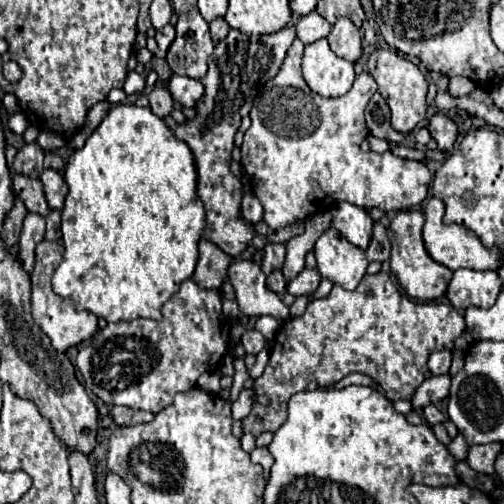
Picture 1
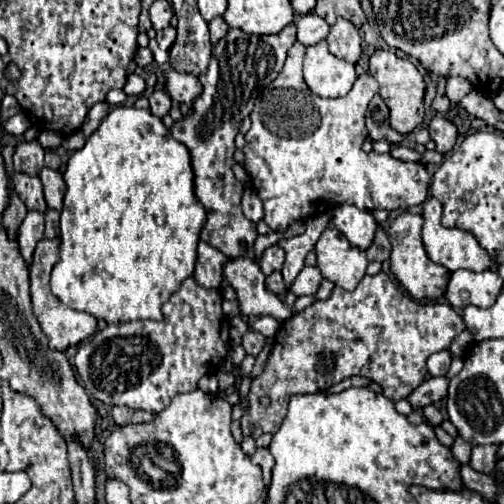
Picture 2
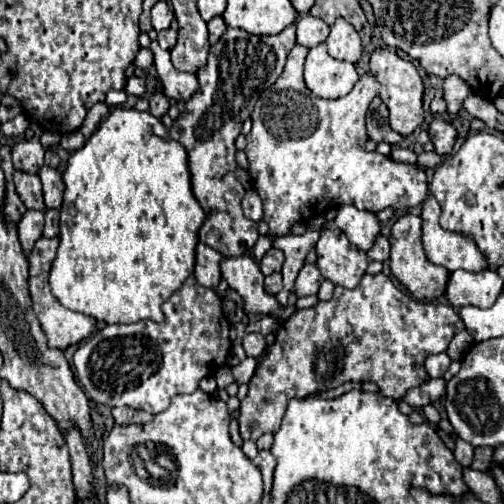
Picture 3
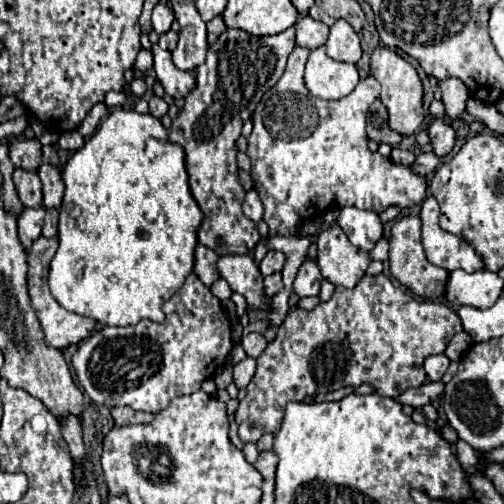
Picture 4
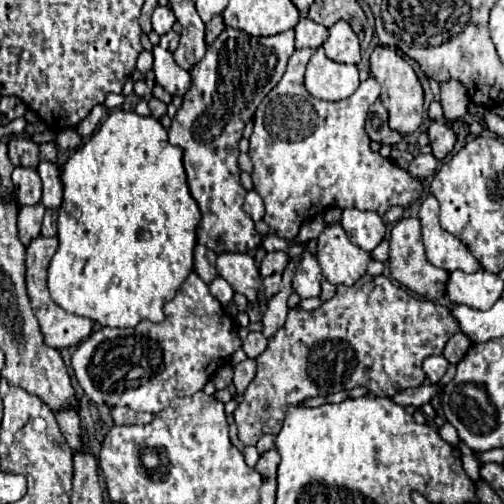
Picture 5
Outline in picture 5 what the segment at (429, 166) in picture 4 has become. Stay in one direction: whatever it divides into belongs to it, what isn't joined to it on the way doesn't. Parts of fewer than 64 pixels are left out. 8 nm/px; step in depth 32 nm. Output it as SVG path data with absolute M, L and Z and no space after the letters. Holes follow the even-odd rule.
M420 154L410 162L410 166L406 170L414 180L426 180L426 176L434 174L436 164L438 164L438 160L432 154Z

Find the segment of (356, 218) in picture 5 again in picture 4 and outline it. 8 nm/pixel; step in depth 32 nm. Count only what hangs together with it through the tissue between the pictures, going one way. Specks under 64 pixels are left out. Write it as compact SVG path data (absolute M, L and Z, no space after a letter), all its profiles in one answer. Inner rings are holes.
M354 206L340 210L338 224L346 232L348 240L366 252L370 252L384 234L382 220L376 212L358 210Z

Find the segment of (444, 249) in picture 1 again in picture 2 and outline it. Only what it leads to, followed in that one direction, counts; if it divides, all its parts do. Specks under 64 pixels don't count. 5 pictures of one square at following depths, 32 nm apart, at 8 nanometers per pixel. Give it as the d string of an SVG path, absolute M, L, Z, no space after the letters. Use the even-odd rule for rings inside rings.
M430 196L426 202L424 202L424 210L422 210L422 218L424 218L424 226L422 226L422 240L424 240L424 248L426 248L426 254L432 262L448 268L450 272L454 270L472 270L472 272L482 272L482 270L488 270L492 268L492 260L490 256L486 254L486 250L482 250L476 242L476 238L470 234L470 232L464 232L464 230L458 230L458 228L444 228L440 224L440 216L442 216L442 204Z

